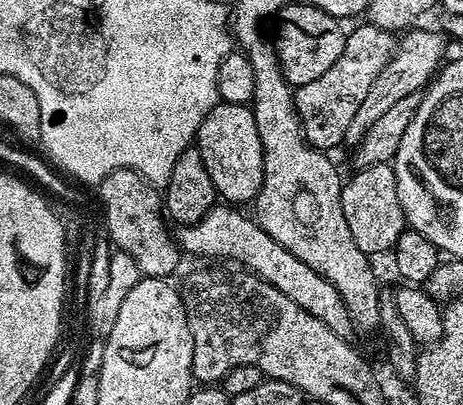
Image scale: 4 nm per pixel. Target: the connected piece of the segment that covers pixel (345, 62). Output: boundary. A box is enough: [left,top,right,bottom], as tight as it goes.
[294,24,397,152]

